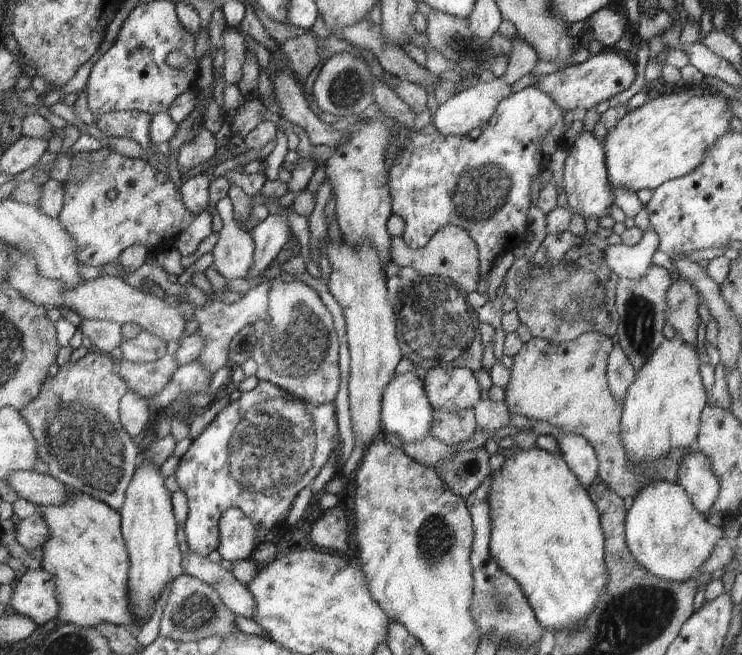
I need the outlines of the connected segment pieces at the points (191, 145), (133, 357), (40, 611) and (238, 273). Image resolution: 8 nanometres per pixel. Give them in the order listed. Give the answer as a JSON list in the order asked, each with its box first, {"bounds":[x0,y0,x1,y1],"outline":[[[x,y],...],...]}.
[{"bounds":[178,127,217,174],"outline":[[[205,127],[200,128],[196,132],[196,136],[192,140],[185,142],[178,153],[178,169],[180,174],[195,168],[199,164],[209,161],[217,151],[217,139],[215,134]]]},{"bounds":[119,331,168,364],"outline":[[[141,331],[135,338],[123,340],[119,347],[124,355],[123,359],[134,364],[156,362],[168,355],[167,344],[159,337],[156,338],[144,331]]]},{"bounds":[9,569,60,626],"outline":[[[25,569],[13,591],[9,611],[30,618],[38,626],[58,617],[60,600],[56,598],[56,578],[46,570]]]},{"bounds":[213,197,254,281],"outline":[[[228,197],[218,200],[214,209],[224,222],[213,250],[214,268],[227,281],[245,279],[250,266],[254,264],[254,240],[235,222],[233,206]]]}]

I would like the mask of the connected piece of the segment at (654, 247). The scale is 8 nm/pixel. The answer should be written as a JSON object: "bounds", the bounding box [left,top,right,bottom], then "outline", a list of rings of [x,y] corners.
{"bounds":[603,229,659,280],"outline":[[[649,229],[635,246],[608,245],[603,250],[604,260],[619,278],[642,280],[653,265],[653,256],[659,252],[658,249],[658,236],[653,229]]]}

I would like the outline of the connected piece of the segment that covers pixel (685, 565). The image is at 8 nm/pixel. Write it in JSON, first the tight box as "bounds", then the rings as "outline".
{"bounds":[625,481,724,582],"outline":[[[644,481],[633,498],[634,504],[625,518],[625,540],[634,559],[660,580],[686,582],[697,578],[704,562],[723,538],[724,528],[713,526],[707,517],[697,512],[679,484]]]}

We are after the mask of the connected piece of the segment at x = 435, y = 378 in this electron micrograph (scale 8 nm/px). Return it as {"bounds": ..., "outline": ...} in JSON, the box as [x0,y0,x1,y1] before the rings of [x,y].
{"bounds":[424,365,482,412],"outline":[[[438,365],[424,375],[426,396],[434,409],[460,412],[473,409],[481,400],[482,388],[468,368]]]}

